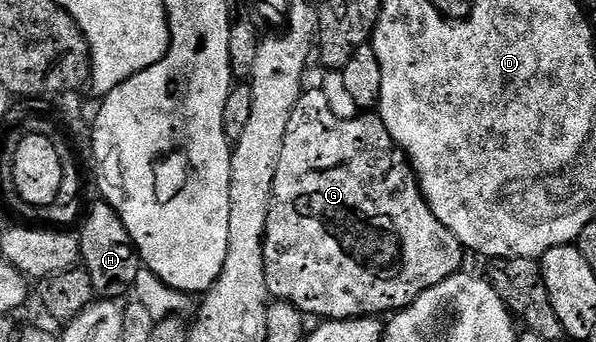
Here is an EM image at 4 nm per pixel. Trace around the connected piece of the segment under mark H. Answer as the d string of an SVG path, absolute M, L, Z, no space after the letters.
M105 200L97 201L91 204L82 222L80 262L92 280L95 295L102 300L118 300L121 294L135 289L140 269L138 247L128 236L128 228L124 228L124 220L120 220L117 212Z

